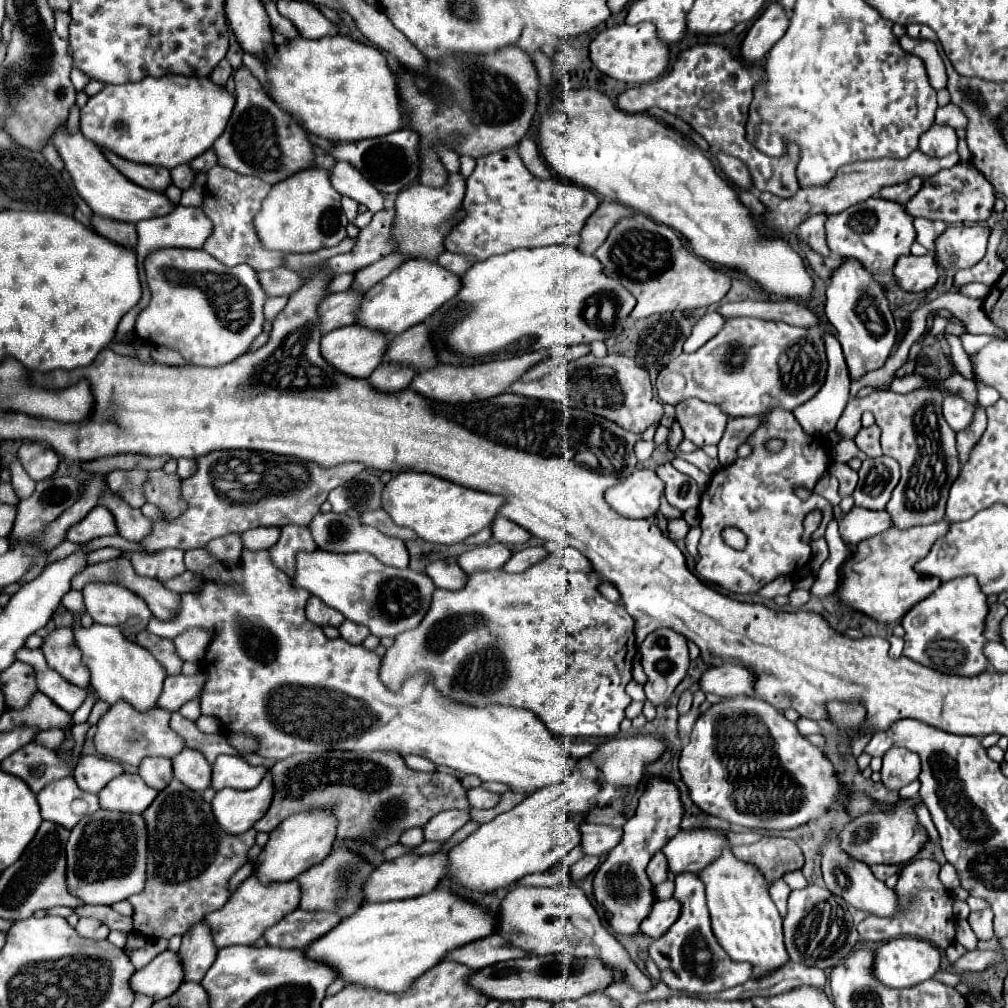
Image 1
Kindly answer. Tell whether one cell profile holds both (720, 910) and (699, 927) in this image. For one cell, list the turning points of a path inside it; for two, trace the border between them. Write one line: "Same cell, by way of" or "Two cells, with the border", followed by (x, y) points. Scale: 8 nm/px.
Two cells, with the border (699, 877), (706, 887), (706, 904), (710, 913), (711, 927), (715, 934), (716, 942), (719, 942), (719, 945), (724, 949), (724, 954), (728, 955)

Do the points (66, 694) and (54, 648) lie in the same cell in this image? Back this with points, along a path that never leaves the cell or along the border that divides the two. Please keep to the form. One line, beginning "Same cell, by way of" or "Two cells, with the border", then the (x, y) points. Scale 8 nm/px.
Two cells, with the border (41, 648), (51, 669), (54, 669), (69, 683), (73, 683), (77, 687), (89, 689)

